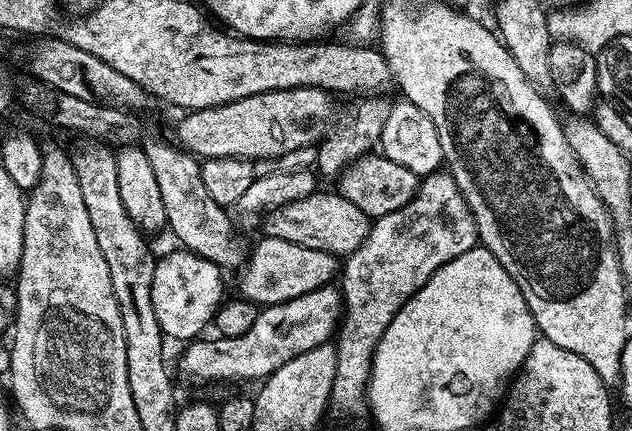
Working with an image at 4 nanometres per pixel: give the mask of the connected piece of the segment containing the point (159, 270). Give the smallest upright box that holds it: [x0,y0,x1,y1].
[153,249,224,341]

